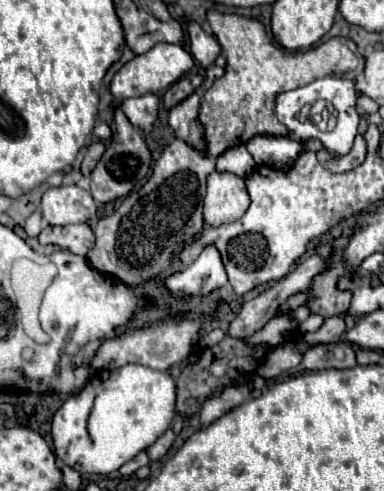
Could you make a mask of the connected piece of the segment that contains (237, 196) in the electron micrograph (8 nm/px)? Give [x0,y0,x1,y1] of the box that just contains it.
[204,171,250,227]

